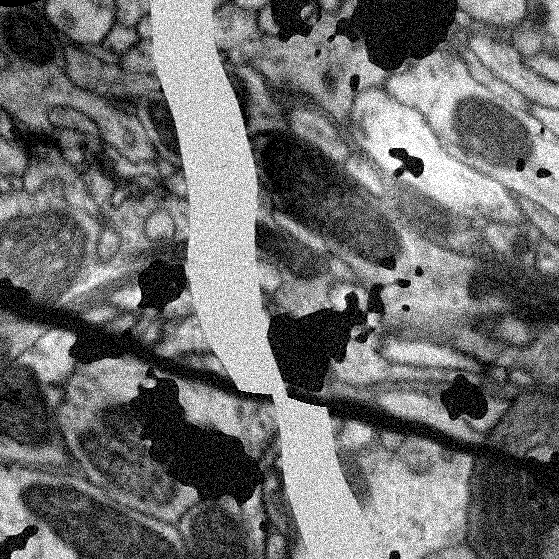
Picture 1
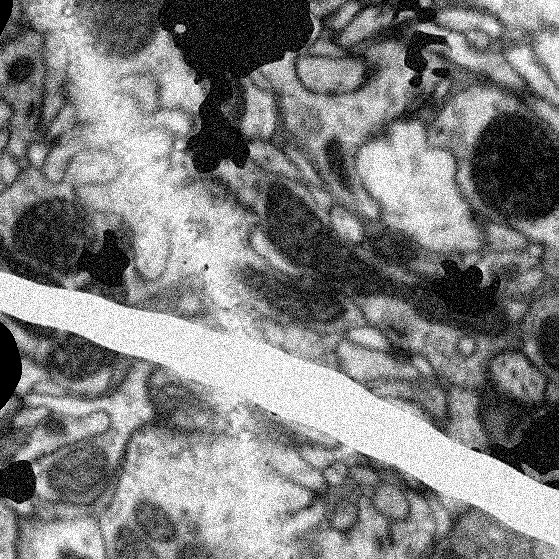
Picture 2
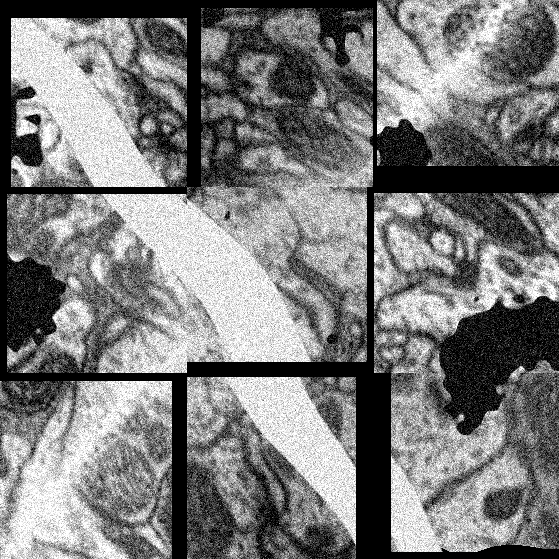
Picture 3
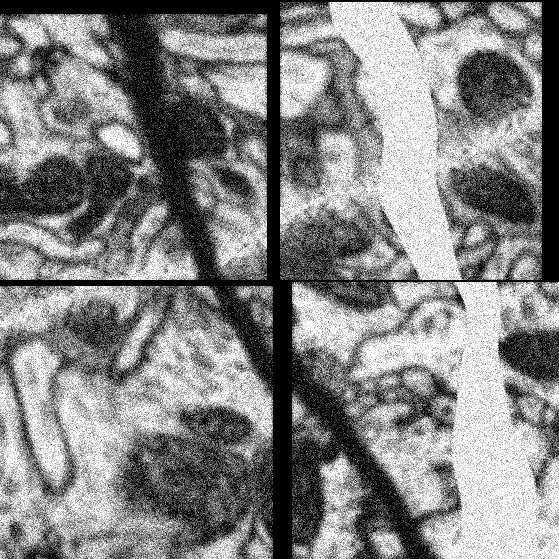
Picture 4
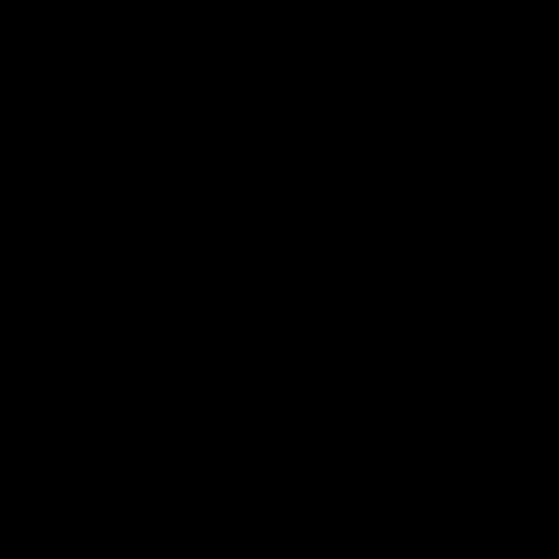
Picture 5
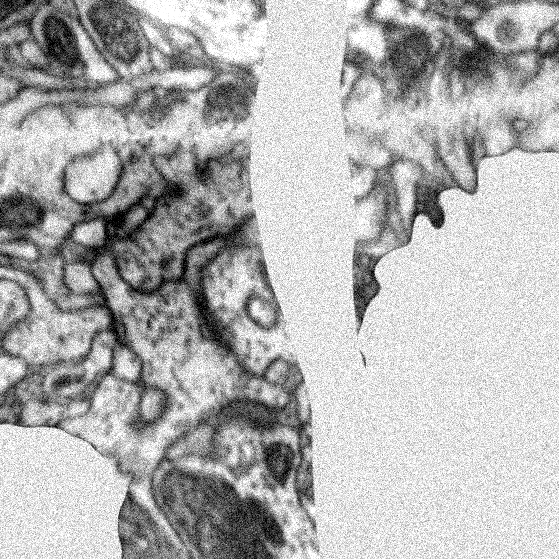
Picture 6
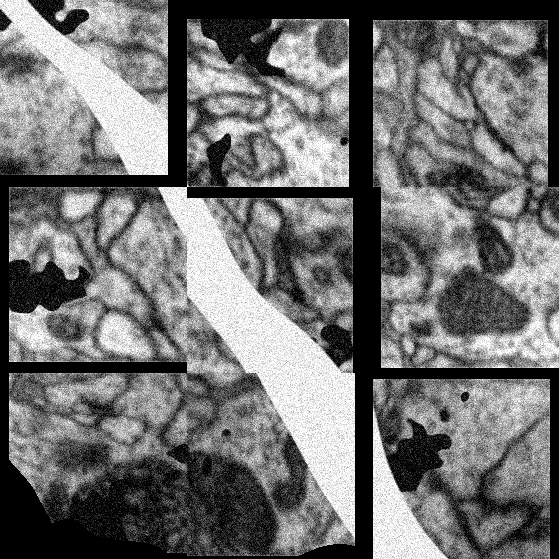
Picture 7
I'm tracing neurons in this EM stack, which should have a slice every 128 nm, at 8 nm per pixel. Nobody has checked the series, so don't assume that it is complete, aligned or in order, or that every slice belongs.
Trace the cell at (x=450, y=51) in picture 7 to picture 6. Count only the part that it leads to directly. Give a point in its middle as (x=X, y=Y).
(x=438, y=88)

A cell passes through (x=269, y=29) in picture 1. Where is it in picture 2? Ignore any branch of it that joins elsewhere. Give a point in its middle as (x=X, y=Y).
(x=323, y=75)

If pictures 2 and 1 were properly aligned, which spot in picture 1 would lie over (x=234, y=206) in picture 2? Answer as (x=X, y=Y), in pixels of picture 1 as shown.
(x=184, y=203)

